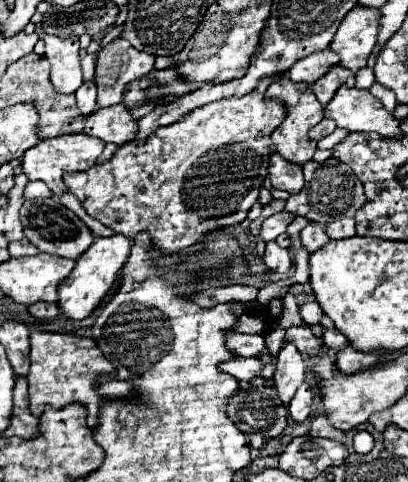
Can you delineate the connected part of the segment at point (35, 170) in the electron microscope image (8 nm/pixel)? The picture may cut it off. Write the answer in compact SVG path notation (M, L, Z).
M73 134L73 136L57 136L57 138L49 138L49 140L41 140L37 146L29 148L23 156L23 172L29 180L41 180L49 186L49 190L55 196L61 196L63 192L67 192L67 186L63 182L63 174L65 172L81 172L91 168L99 154L103 152L105 142L85 136L85 134Z

